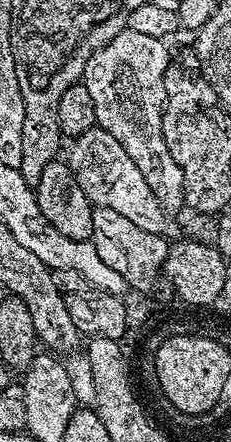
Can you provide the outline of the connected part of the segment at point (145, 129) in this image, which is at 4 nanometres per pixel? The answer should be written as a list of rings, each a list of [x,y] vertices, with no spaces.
[[[127,27],[123,33],[116,35],[116,39],[112,39],[112,43],[100,47],[100,51],[96,51],[91,55],[86,64],[86,69],[82,73],[80,84],[88,87],[88,92],[92,95],[92,104],[96,107],[96,119],[98,120],[97,128],[108,131],[108,135],[112,135],[112,139],[116,139],[116,143],[120,143],[124,147],[124,151],[128,151],[128,155],[132,155],[132,163],[136,163],[136,167],[140,167],[140,175],[144,175],[148,187],[152,187],[152,195],[156,195],[156,199],[162,204],[163,209],[175,211],[174,209],[178,208],[181,210],[185,206],[186,200],[184,199],[184,175],[180,171],[180,167],[176,167],[176,159],[172,159],[172,151],[168,151],[168,143],[164,143],[164,131],[162,130],[162,107],[166,103],[164,75],[172,60],[172,54],[166,50],[166,45],[167,42],[161,37],[140,35],[134,29]]]

